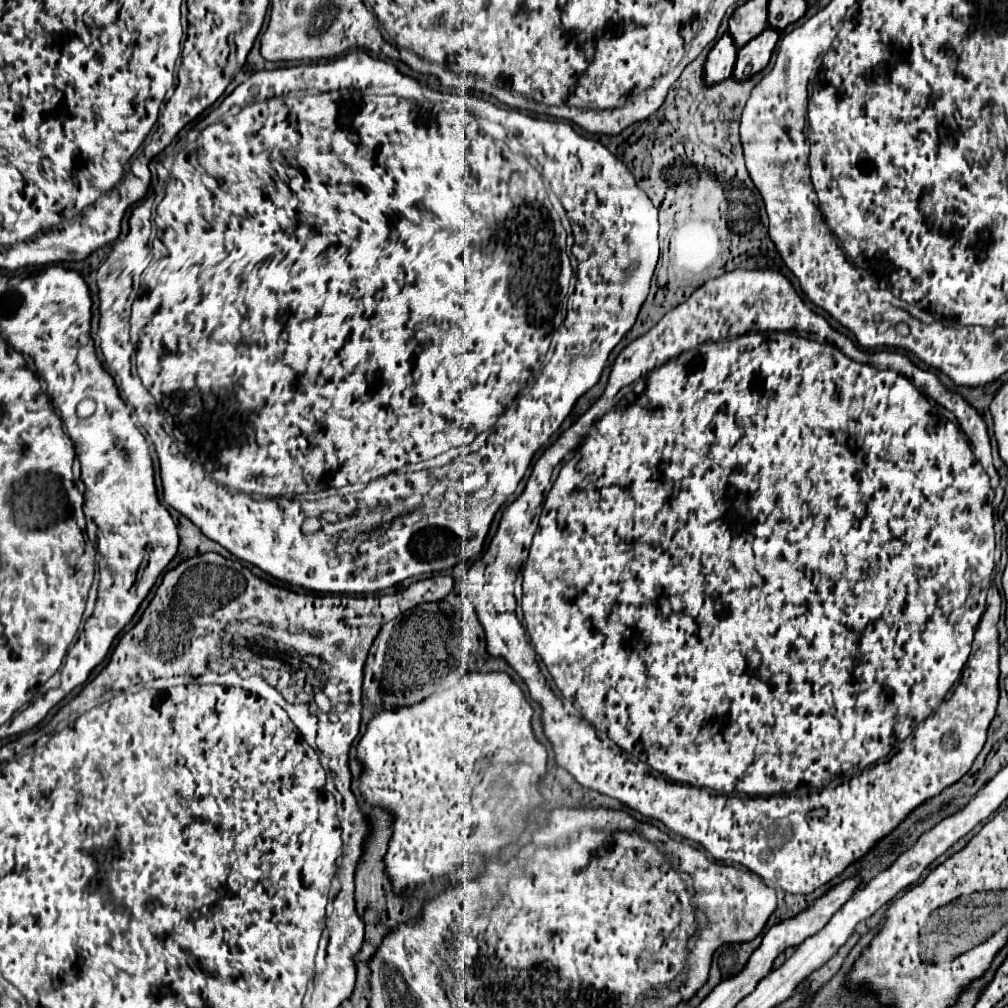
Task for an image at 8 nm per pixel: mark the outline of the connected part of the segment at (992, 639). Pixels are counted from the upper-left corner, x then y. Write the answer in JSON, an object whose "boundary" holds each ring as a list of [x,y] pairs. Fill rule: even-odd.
{"boundary":[[[735,269],[735,270],[733,270],[733,271],[730,271],[730,272],[726,272],[726,273],[724,273],[724,275],[722,275],[722,277],[718,277],[718,279],[710,279],[710,281],[706,281],[706,283],[704,283],[704,285],[702,285],[702,287],[700,287],[700,289],[696,289],[696,293],[694,293],[694,295],[692,295],[692,297],[690,297],[690,299],[686,299],[686,301],[684,301],[684,303],[682,303],[682,305],[678,305],[678,307],[676,307],[676,309],[672,309],[672,311],[668,311],[668,313],[666,313],[666,315],[664,315],[664,317],[662,317],[662,319],[660,319],[660,321],[658,321],[658,323],[656,323],[656,325],[654,325],[654,327],[652,327],[652,329],[650,329],[650,331],[648,331],[648,333],[644,333],[644,335],[642,335],[642,337],[638,337],[638,339],[636,339],[636,341],[632,341],[632,343],[630,343],[630,345],[626,345],[626,347],[624,347],[624,349],[622,349],[622,351],[620,351],[620,353],[618,353],[618,357],[616,357],[616,361],[614,361],[614,365],[612,365],[612,371],[610,371],[610,379],[608,379],[608,385],[606,385],[606,391],[604,391],[604,395],[602,395],[602,397],[600,397],[600,399],[598,399],[598,401],[596,401],[596,403],[594,403],[594,405],[592,405],[592,407],[590,407],[590,411],[588,411],[588,413],[586,413],[586,415],[584,415],[584,417],[580,417],[580,421],[576,421],[576,423],[574,423],[574,425],[572,425],[572,427],[570,427],[570,429],[568,429],[568,431],[564,431],[564,433],[562,433],[562,435],[560,435],[560,439],[557,439],[557,440],[556,440],[556,441],[554,441],[554,442],[553,442],[553,443],[552,443],[552,444],[551,444],[551,445],[550,445],[550,446],[549,446],[549,447],[548,447],[548,448],[547,448],[547,449],[546,449],[546,451],[544,451],[544,455],[542,455],[542,457],[540,457],[540,459],[538,459],[538,463],[536,463],[536,464],[535,464],[535,465],[534,465],[534,467],[533,467],[533,470],[532,470],[532,474],[531,474],[531,476],[530,476],[530,477],[529,477],[529,479],[528,479],[528,481],[529,481],[529,482],[528,482],[528,483],[527,483],[527,484],[526,484],[526,487],[525,487],[525,490],[524,490],[524,491],[523,491],[523,492],[522,492],[522,494],[521,494],[521,495],[520,495],[520,496],[519,496],[519,498],[517,498],[517,499],[516,499],[516,500],[515,500],[515,501],[514,501],[514,502],[513,502],[513,503],[511,503],[511,504],[510,504],[510,505],[509,505],[509,506],[508,506],[508,507],[507,507],[507,508],[506,508],[506,509],[505,509],[505,510],[504,510],[504,512],[503,512],[503,515],[502,515],[502,518],[501,518],[501,521],[500,521],[500,525],[499,525],[499,528],[498,528],[498,531],[497,531],[497,533],[496,533],[496,535],[495,535],[495,537],[494,537],[494,538],[493,538],[493,539],[492,539],[492,541],[491,541],[491,543],[490,543],[490,545],[489,545],[489,546],[488,546],[488,549],[486,549],[486,550],[485,550],[485,551],[484,551],[484,553],[483,553],[483,555],[482,555],[482,558],[481,558],[481,559],[478,559],[478,561],[476,561],[476,563],[474,563],[474,565],[472,565],[472,566],[471,566],[471,567],[470,567],[470,571],[468,571],[468,579],[466,579],[466,589],[468,589],[468,597],[470,597],[470,601],[472,601],[472,603],[474,603],[474,607],[476,607],[476,613],[478,613],[478,619],[480,619],[480,623],[482,623],[482,627],[484,627],[484,633],[486,633],[486,643],[488,643],[488,653],[490,653],[490,655],[494,655],[494,657],[498,657],[498,655],[500,655],[500,657],[504,657],[504,659],[506,659],[506,661],[508,661],[508,663],[510,663],[510,665],[512,665],[512,667],[514,667],[514,669],[516,669],[516,673],[518,673],[518,675],[520,675],[520,677],[522,677],[522,679],[524,679],[524,683],[526,683],[526,685],[528,685],[528,689],[530,689],[530,695],[532,695],[532,699],[534,699],[534,701],[538,701],[538,703],[540,703],[540,705],[542,705],[542,723],[544,723],[544,733],[546,733],[546,737],[548,737],[548,739],[550,739],[550,737],[552,737],[552,739],[554,739],[554,741],[556,741],[556,743],[554,743],[554,741],[552,741],[552,745],[554,745],[554,751],[556,751],[556,763],[558,763],[558,765],[562,765],[562,767],[564,767],[564,769],[566,769],[566,771],[568,771],[568,773],[570,773],[570,775],[572,775],[572,777],[574,777],[574,779],[576,779],[576,781],[578,781],[578,783],[580,783],[580,785],[584,785],[584,787],[588,787],[588,789],[594,789],[594,791],[598,791],[598,793],[602,793],[602,795],[608,795],[608,797],[614,797],[614,799],[618,799],[618,801],[620,801],[620,803],[624,803],[624,805],[628,805],[628,807],[630,807],[630,809],[636,809],[636,811],[640,811],[640,813],[642,813],[642,815],[644,815],[644,817],[652,817],[652,819],[658,819],[658,821],[662,821],[662,823],[664,823],[664,825],[666,825],[666,827],[668,827],[668,829],[670,829],[670,831],[674,831],[674,833],[676,833],[676,835],[682,835],[682,837],[686,837],[686,839],[692,839],[692,841],[696,841],[696,843],[700,843],[700,845],[702,845],[702,847],[704,847],[704,849],[706,849],[706,852],[707,852],[707,854],[708,854],[708,856],[709,856],[709,857],[710,857],[710,858],[711,858],[711,859],[713,859],[713,860],[716,860],[716,861],[718,861],[718,862],[723,862],[723,863],[724,863],[724,864],[731,864],[731,865],[740,865],[740,866],[741,866],[741,865],[742,865],[742,867],[744,867],[744,868],[745,868],[745,869],[746,869],[746,870],[748,870],[748,871],[754,871],[754,873],[758,873],[758,875],[760,875],[760,877],[762,877],[762,879],[764,879],[764,881],[766,881],[766,885],[778,885],[778,887],[780,887],[780,889],[782,889],[782,891],[788,891],[788,893],[812,893],[812,891],[814,891],[814,889],[818,889],[818,887],[820,887],[820,885],[824,885],[824,883],[828,883],[828,881],[830,881],[830,879],[834,879],[834,877],[836,877],[836,875],[840,875],[840,873],[842,873],[842,871],[844,871],[844,869],[846,869],[846,867],[848,867],[848,865],[850,865],[850,863],[852,863],[852,861],[856,861],[856,859],[860,859],[860,857],[862,857],[862,855],[866,855],[866,851],[868,851],[868,849],[870,849],[870,847],[874,847],[874,843],[876,843],[876,841],[878,841],[878,839],[882,839],[882,837],[884,837],[884,835],[888,835],[888,833],[890,833],[890,831],[892,831],[892,829],[894,829],[894,827],[896,827],[896,825],[898,825],[898,823],[900,823],[900,821],[902,821],[902,819],[904,819],[904,817],[906,817],[906,815],[908,815],[908,813],[910,813],[910,811],[912,811],[912,809],[914,809],[914,807],[918,807],[918,805],[920,805],[920,803],[924,803],[924,801],[926,801],[926,799],[928,799],[928,797],[932,797],[932,795],[936,795],[936,793],[940,793],[940,791],[942,791],[942,789],[944,789],[944,787],[948,787],[948,785],[952,785],[952,783],[956,783],[956,781],[958,781],[958,779],[960,779],[960,777],[962,777],[962,775],[964,775],[964,773],[966,773],[966,771],[968,771],[968,769],[970,769],[970,767],[972,767],[972,763],[974,763],[974,759],[976,759],[976,755],[978,755],[978,753],[980,753],[980,751],[982,751],[982,747],[984,747],[984,743],[986,743],[986,731],[988,731],[988,725],[990,725],[990,721],[992,721],[992,717],[994,717],[994,713],[996,713],[996,705],[998,705],[998,677],[1000,677],[1000,669],[998,669],[998,651],[1000,651],[1000,645],[998,645],[998,627],[996,627],[996,625],[998,625],[998,619],[1000,619],[1000,605],[1002,605],[1002,603],[1000,603],[1000,595],[998,595],[998,593],[996,593],[996,591],[990,591],[990,597],[988,597],[988,603],[986,603],[986,591],[988,591],[988,587],[990,587],[990,575],[992,575],[992,569],[994,569],[994,517],[992,517],[992,497],[994,497],[994,491],[992,491],[992,495],[990,495],[990,479],[988,479],[988,475],[986,475],[986,473],[984,473],[984,471],[986,471],[986,473],[988,473],[988,475],[990,475],[990,479],[992,479],[992,487],[994,487],[994,489],[996,489],[996,487],[998,487],[998,475],[996,475],[996,471],[994,471],[994,465],[992,465],[992,455],[990,455],[990,439],[988,439],[988,427],[986,427],[986,423],[984,423],[984,419],[982,419],[982,417],[980,417],[980,415],[978,415],[978,411],[976,411],[976,409],[974,409],[974,407],[972,407],[972,405],[968,405],[968,403],[966,403],[966,401],[964,401],[964,399],[962,399],[962,397],[960,397],[960,395],[956,395],[956,393],[950,393],[950,391],[948,391],[948,389],[946,389],[946,387],[944,387],[944,385],[942,385],[942,383],[940,383],[940,379],[938,379],[938,377],[936,377],[936,375],[934,375],[934,373],[930,373],[930,371],[924,371],[924,369],[920,369],[920,367],[916,367],[916,365],[914,365],[914,363],[912,363],[912,361],[910,361],[910,359],[908,359],[908,357],[904,357],[904,355],[902,355],[902,353],[896,353],[896,351],[876,351],[876,353],[864,353],[864,351],[860,351],[860,349],[858,349],[858,347],[856,347],[856,345],[854,345],[854,343],[852,343],[852,341],[850,341],[850,339],[848,339],[848,337],[846,337],[846,335],[842,335],[842,333],[838,333],[838,331],[834,331],[834,329],[832,329],[832,327],[830,327],[830,325],[828,325],[828,323],[826,323],[826,319],[824,319],[824,317],[822,317],[822,315],[818,315],[818,313],[814,313],[814,311],[812,311],[812,309],[808,309],[808,307],[806,307],[806,303],[804,303],[804,299],[802,299],[802,297],[800,297],[800,295],[798,295],[798,293],[796,293],[796,289],[794,289],[794,287],[792,287],[792,283],[790,283],[790,281],[788,281],[788,279],[786,279],[786,277],[784,277],[784,275],[782,275],[782,273],[780,273],[780,272],[779,272],[779,271],[770,271],[770,269],[754,269],[754,270],[743,270],[743,269],[741,269],[741,270],[740,270],[740,269]],[[920,391],[924,391],[924,393],[926,393],[926,395],[930,395],[930,397],[932,397],[932,399],[934,399],[934,401],[936,401],[936,403],[938,403],[938,405],[942,405],[942,407],[946,407],[946,409],[948,409],[948,411],[950,411],[950,413],[954,413],[954,417],[956,417],[956,419],[958,419],[958,425],[960,425],[960,429],[962,429],[962,431],[964,431],[964,433],[966,433],[966,437],[968,437],[968,441],[970,441],[970,445],[968,445],[968,443],[966,443],[966,439],[964,439],[964,437],[962,437],[962,433],[960,433],[960,429],[958,429],[958,427],[956,427],[956,425],[954,425],[954,423],[952,423],[952,421],[948,421],[948,419],[946,419],[946,417],[944,417],[944,415],[942,415],[942,413],[940,413],[940,411],[938,411],[938,409],[936,409],[936,407],[934,407],[934,405],[932,405],[932,403],[930,403],[930,401],[928,401],[928,399],[926,399],[926,397],[924,397],[924,395],[922,395],[922,393],[920,393]],[[560,461],[570,461],[570,463],[566,463],[566,465],[564,465],[564,469],[560,469],[560,475],[558,475],[558,479],[556,479],[556,483],[554,483],[554,485],[552,485],[552,473],[554,473],[554,469],[556,469],[556,465],[560,465]],[[524,563],[526,563],[526,569],[524,569],[524,597],[522,597],[522,609],[524,609],[524,623],[526,623],[526,629],[524,629],[524,627],[522,627],[522,621],[520,621],[520,617],[518,617],[518,573],[520,573],[520,571],[522,571],[522,567],[524,567]],[[536,653],[538,653],[538,655],[540,655],[540,657],[542,657],[542,661],[544,661],[544,665],[546,665],[546,667],[547,667],[547,670],[548,670],[548,672],[549,672],[549,674],[550,674],[550,675],[551,675],[551,677],[552,677],[552,680],[548,680],[548,681],[547,681],[547,680],[546,680],[546,678],[545,678],[545,679],[544,679],[544,677],[542,677],[542,673],[540,673],[540,665],[538,665],[538,659],[536,659]],[[956,681],[958,681],[958,687],[956,687],[956,689],[954,689],[954,693],[952,693],[952,697],[950,697],[950,699],[948,699],[948,701],[944,701],[944,697],[946,697],[946,693],[948,693],[948,689],[950,689],[950,687],[952,687],[952,685],[954,685],[954,683],[956,683]],[[608,737],[610,737],[610,739],[612,739],[612,741],[614,741],[614,743],[616,743],[616,745],[618,745],[618,747],[622,747],[622,749],[624,749],[624,751],[614,751],[614,743],[612,743],[612,741],[610,741],[610,739],[608,739]],[[902,741],[904,741],[904,743],[906,743],[906,745],[904,745],[904,747],[900,747],[900,749],[898,749],[898,751],[896,751],[896,753],[894,753],[894,755],[892,755],[892,757],[890,757],[890,759],[886,759],[886,761],[880,761],[880,759],[884,759],[884,757],[886,757],[886,755],[888,755],[888,753],[890,753],[890,751],[892,751],[892,749],[894,749],[894,747],[898,747],[898,745],[900,745],[900,743],[902,743]]]}

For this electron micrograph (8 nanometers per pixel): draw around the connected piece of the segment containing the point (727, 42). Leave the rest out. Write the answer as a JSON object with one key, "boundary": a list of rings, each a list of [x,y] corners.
{"boundary":[[[724,33],[716,45],[712,47],[708,59],[706,59],[706,83],[718,83],[722,79],[728,79],[728,75],[732,75],[734,71],[734,63],[736,63],[736,55],[738,49],[734,47],[732,35]]]}

